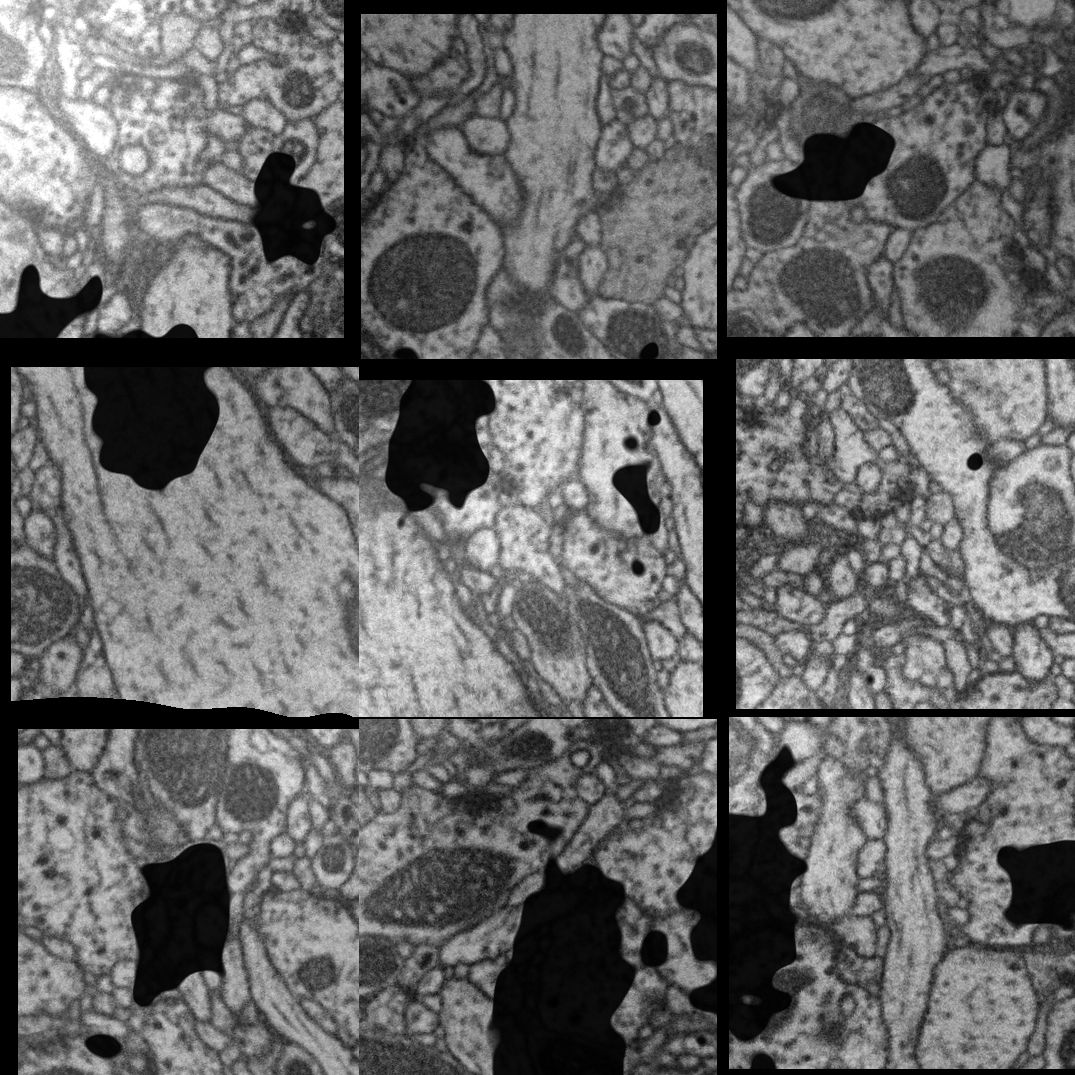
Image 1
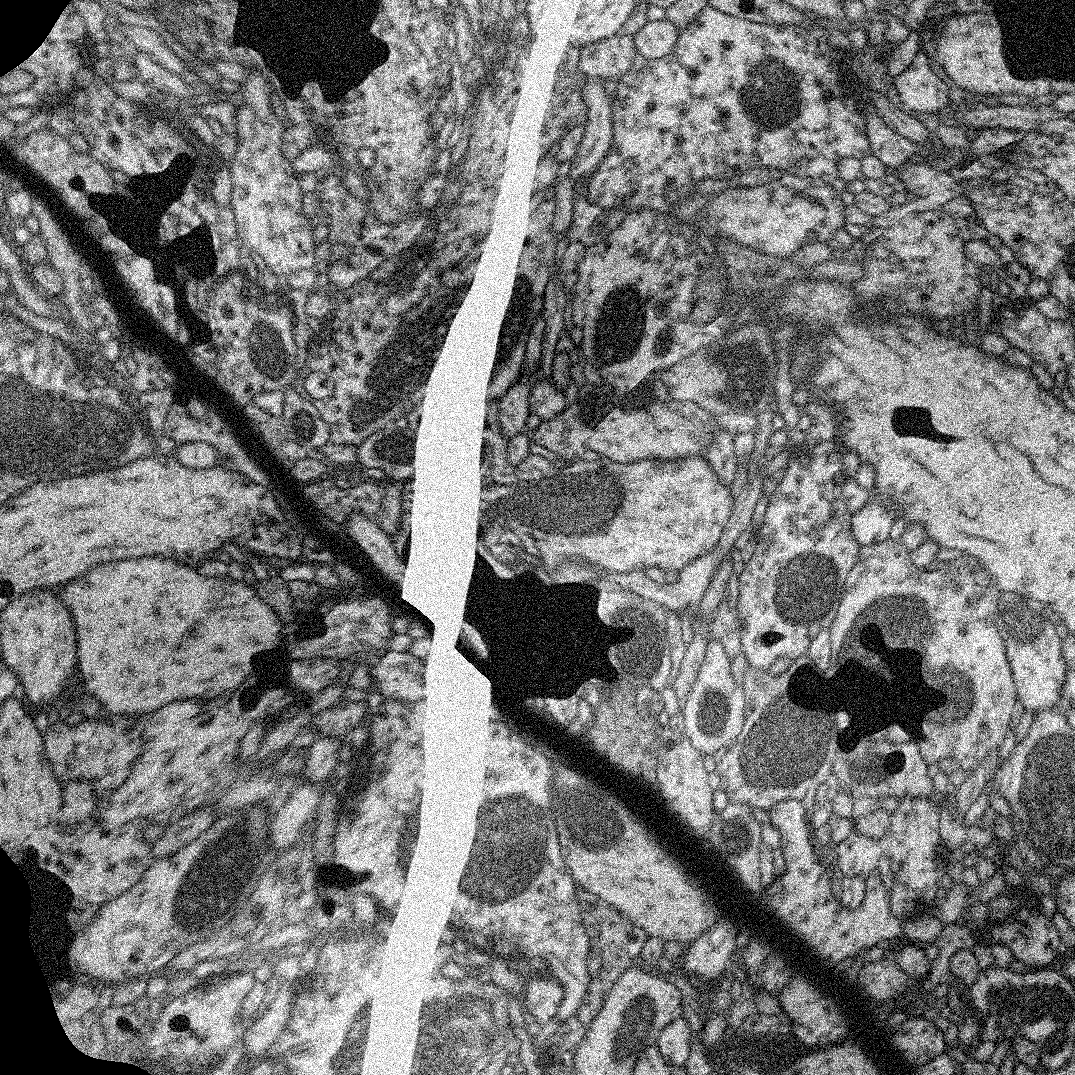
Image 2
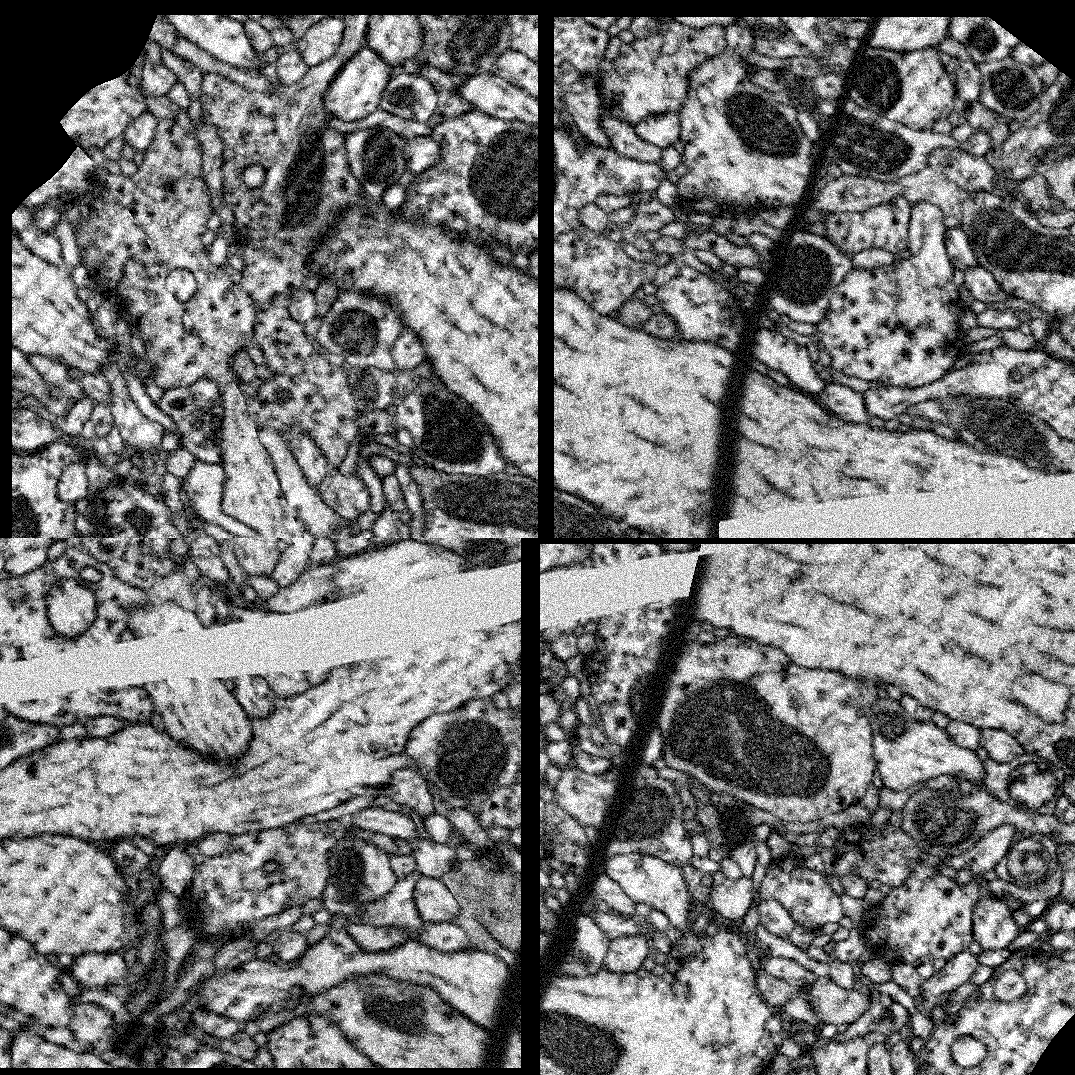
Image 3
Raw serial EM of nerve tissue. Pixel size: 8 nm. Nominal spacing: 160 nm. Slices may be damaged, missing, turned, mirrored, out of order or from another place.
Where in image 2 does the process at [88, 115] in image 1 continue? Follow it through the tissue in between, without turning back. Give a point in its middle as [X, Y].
[199, 454]

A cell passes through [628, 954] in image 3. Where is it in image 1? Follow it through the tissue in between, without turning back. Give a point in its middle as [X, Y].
[1040, 726]

